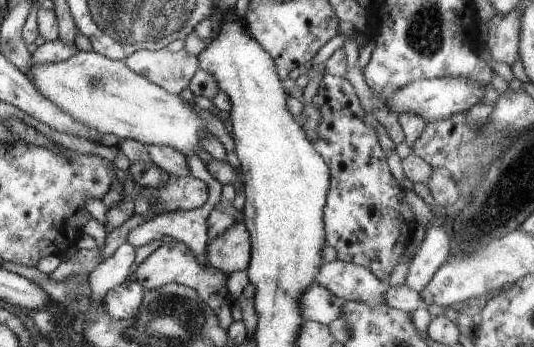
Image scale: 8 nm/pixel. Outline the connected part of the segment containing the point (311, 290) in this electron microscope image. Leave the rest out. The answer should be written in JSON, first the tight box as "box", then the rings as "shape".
{"box":[301,285,345,325],"shape":[[[318,285],[309,286],[301,294],[301,316],[305,321],[315,321],[328,325],[341,316],[345,300],[331,294],[327,288]]]}

